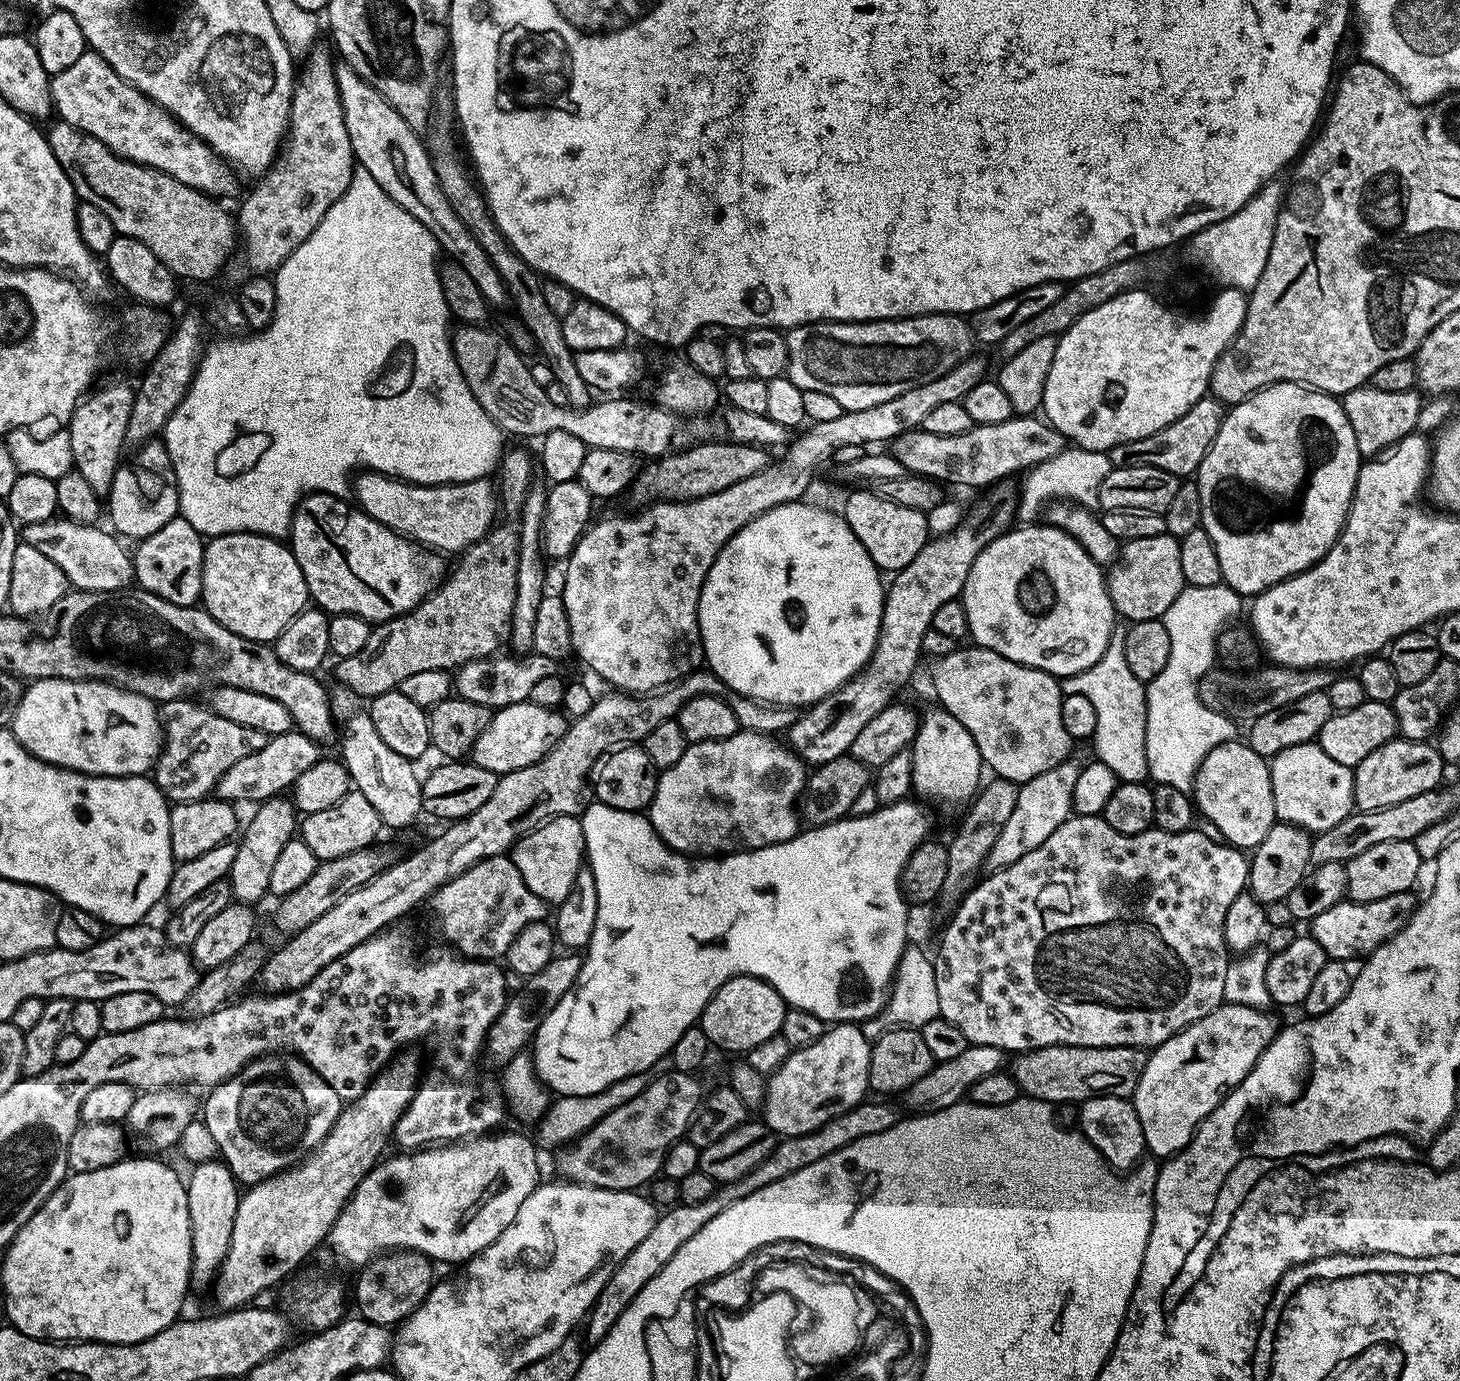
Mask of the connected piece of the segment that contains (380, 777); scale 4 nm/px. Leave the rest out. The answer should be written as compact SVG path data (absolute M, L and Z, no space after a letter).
M343 686L333 687L330 692L332 715L337 721L343 722L342 736L344 741L340 744L339 759L346 766L350 774L355 791L361 792L370 801L370 806L378 810L381 821L392 828L404 828L416 820L416 815L421 815L420 786L421 777L416 777L413 761L402 758L402 754L394 754L382 738L378 738L378 730L374 730L374 722L368 717L367 711L356 712L358 698L353 692Z

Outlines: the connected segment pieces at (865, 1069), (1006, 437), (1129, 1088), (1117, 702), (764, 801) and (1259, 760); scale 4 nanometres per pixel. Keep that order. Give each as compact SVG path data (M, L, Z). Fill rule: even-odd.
M859 1023L832 1024L824 1036L818 1038L818 1042L792 1051L786 1062L782 1062L782 1066L778 1066L778 1070L767 1077L763 1123L777 1137L795 1137L810 1134L810 1130L826 1126L830 1118L846 1114L846 1110L858 1106L869 1095L871 1053L871 1043L865 1038Z
M1016 414L1006 422L977 424L966 434L930 434L923 430L907 432L894 442L898 463L910 474L919 474L935 482L961 484L964 488L987 489L1007 481L1014 472L1047 465L1066 446L1058 429L1036 414Z
M1055 1044L1045 1048L1034 1048L1030 1052L1021 1052L1010 1064L1012 1077L1018 1082L1021 1093L1034 1100L1045 1100L1047 1104L1072 1104L1095 1096L1121 1096L1130 1098L1136 1093L1142 1070L1146 1070L1148 1052L1142 1048L1130 1046L1074 1046L1073 1044Z
M1117 626L1098 662L1073 676L1065 676L1059 681L1059 690L1064 696L1082 694L1098 714L1096 733L1090 741L1096 747L1095 759L1101 760L1110 770L1114 770L1117 781L1138 784L1149 779L1146 762L1146 684L1134 678L1130 665L1126 662L1126 631Z
M738 730L730 738L689 744L674 766L659 773L656 793L646 815L652 821L654 830L672 851L685 854L727 854L793 840L802 828L798 805L810 772L791 748L781 741L780 745L778 741L760 732Z
M1233 738L1222 746L1214 746L1198 766L1192 783L1194 808L1221 832L1232 847L1255 850L1266 834L1277 823L1274 810L1274 790L1270 782L1269 761L1259 756L1247 742Z

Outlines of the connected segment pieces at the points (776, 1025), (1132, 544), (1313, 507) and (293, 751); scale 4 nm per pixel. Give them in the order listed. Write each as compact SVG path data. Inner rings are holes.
M735 976L718 986L710 1002L706 1002L698 1026L706 1034L713 1049L721 1048L724 1052L747 1054L754 1050L754 1046L766 1042L766 1038L780 1035L782 1018L788 1010L782 994L778 994L778 990L774 990L774 986L770 986L762 978Z
M1167 534L1154 538L1129 540L1119 549L1118 562L1107 569L1106 579L1112 604L1123 619L1125 616L1125 621L1158 620L1163 617L1166 610L1170 610L1170 602L1174 602L1174 598L1178 598L1178 594L1186 587L1182 574L1182 561L1178 554L1179 549L1179 539Z
M1270 384L1252 396L1247 396L1241 404L1231 405L1224 413L1218 438L1214 438L1206 458L1194 473L1196 485L1202 494L1200 527L1206 530L1206 534L1210 534L1210 542L1214 542L1214 550L1218 550L1218 566L1222 566L1223 583L1229 584L1241 597L1252 598L1286 578L1313 568L1335 546L1340 532L1344 529L1361 463L1358 442L1354 442L1354 430L1350 430L1344 405L1337 397L1329 396L1326 392L1317 392L1316 389L1302 384Z
M293 730L286 734L278 734L265 739L262 750L254 754L246 754L246 758L226 770L216 784L215 795L221 800L237 802L236 800L256 800L263 802L271 800L273 796L287 793L310 766L314 766L322 758L321 745L315 740L309 740L306 733Z

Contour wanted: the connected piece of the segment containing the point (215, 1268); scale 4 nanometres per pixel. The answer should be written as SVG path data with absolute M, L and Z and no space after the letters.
M219 1159L197 1164L191 1171L192 1177L187 1177L186 1187L192 1231L192 1284L204 1288L215 1281L230 1250L230 1234L234 1234L234 1214L238 1214L241 1193L232 1171Z

